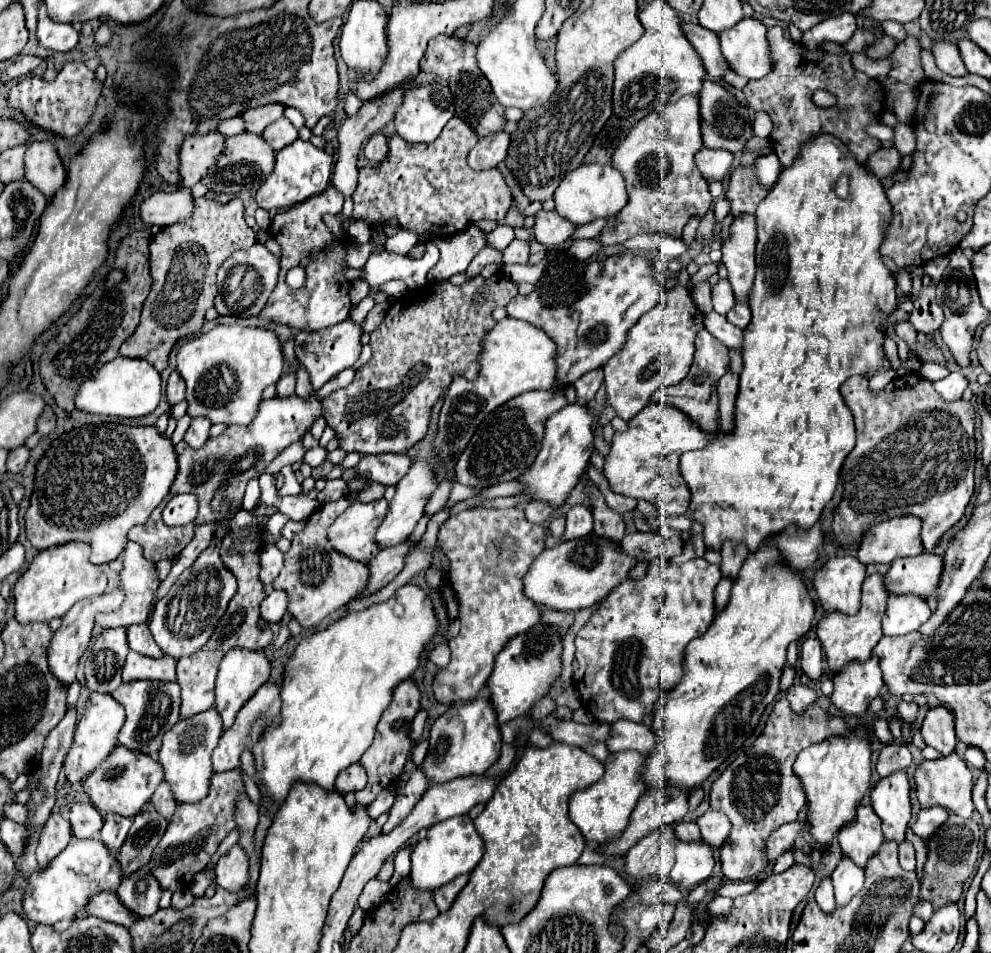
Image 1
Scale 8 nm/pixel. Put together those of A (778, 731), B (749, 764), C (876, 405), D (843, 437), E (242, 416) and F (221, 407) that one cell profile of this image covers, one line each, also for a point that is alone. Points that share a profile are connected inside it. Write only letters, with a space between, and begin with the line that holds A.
A B
C
D
E F

